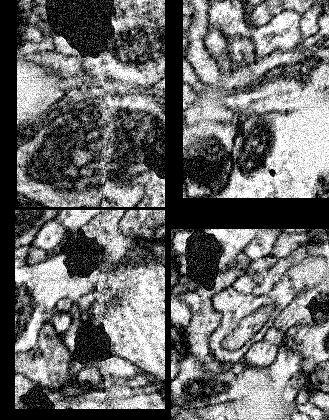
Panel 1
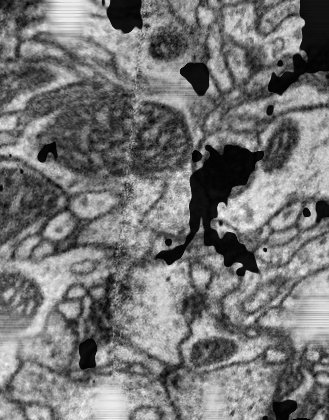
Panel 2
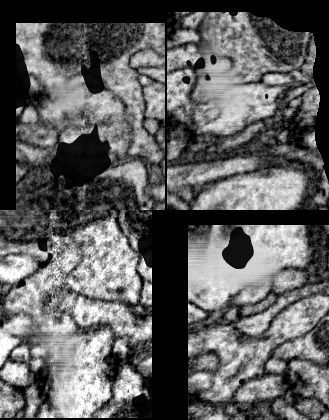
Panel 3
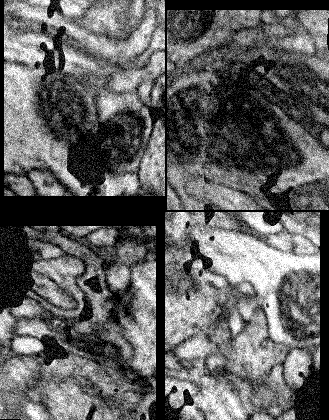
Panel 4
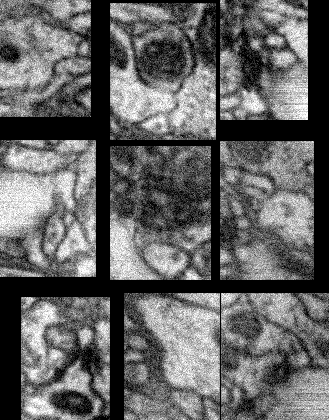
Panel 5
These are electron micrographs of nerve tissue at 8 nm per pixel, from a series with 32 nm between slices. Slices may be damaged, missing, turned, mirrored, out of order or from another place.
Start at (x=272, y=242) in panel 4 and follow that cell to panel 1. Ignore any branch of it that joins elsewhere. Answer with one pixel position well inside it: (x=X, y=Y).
(x=35, y=255)

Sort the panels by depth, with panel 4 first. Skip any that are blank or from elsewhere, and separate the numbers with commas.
4, 1, 2, 5, 3

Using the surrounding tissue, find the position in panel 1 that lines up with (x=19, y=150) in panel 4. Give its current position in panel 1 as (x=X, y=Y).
(x=291, y=186)

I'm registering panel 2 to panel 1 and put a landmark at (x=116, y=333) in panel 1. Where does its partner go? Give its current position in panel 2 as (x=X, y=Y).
(x=130, y=320)

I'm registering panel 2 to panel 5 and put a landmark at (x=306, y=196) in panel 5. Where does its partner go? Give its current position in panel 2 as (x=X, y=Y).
(x=286, y=18)

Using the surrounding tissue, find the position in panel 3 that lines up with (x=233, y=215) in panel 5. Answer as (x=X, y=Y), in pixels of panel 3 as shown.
(x=299, y=107)

